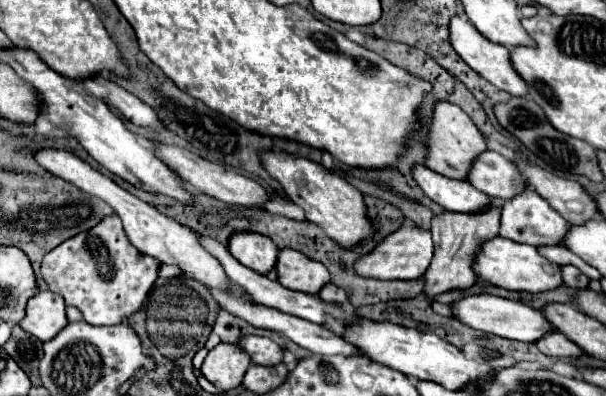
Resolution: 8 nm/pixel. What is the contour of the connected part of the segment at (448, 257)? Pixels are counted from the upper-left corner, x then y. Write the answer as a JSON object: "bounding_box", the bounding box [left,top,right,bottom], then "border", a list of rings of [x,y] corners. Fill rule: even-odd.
{"bounding_box":[425,199,501,301],"border":[[[491,199],[485,209],[479,209],[477,213],[453,213],[443,211],[439,215],[433,215],[431,219],[431,235],[435,243],[435,255],[433,261],[425,273],[425,295],[431,301],[435,295],[449,291],[449,289],[467,289],[471,287],[477,277],[471,269],[473,253],[477,245],[485,239],[491,239],[499,233],[499,217],[501,217],[501,199]]]}

